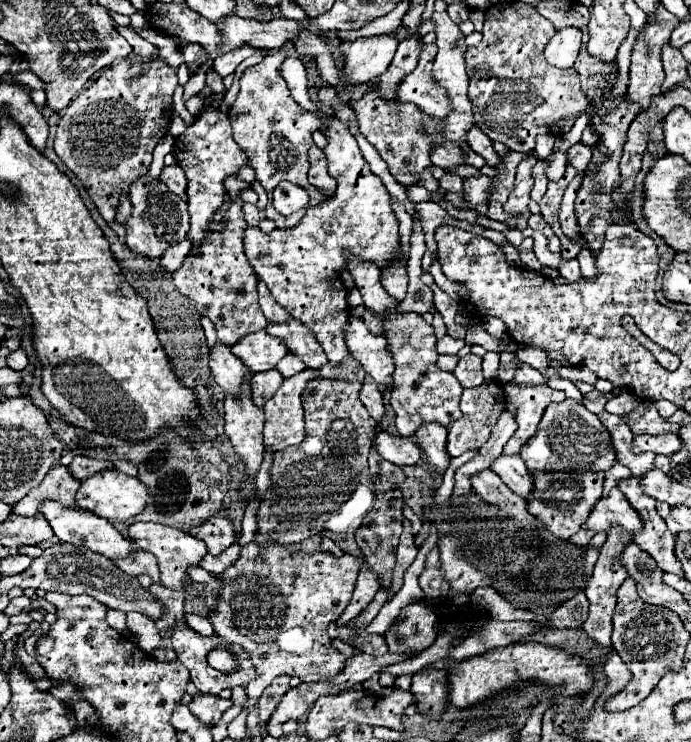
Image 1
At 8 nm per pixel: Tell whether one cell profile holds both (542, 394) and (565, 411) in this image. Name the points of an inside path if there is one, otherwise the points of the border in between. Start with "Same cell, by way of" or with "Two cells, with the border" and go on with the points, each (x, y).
Two cells, with the border (520, 453), (522, 446), (536, 433), (540, 420), (544, 415), (544, 410), (550, 404), (563, 402), (567, 397)

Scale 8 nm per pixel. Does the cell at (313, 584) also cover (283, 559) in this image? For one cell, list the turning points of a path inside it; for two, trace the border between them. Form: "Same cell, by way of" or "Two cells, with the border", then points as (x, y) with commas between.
Same cell, by way of (302, 568)

